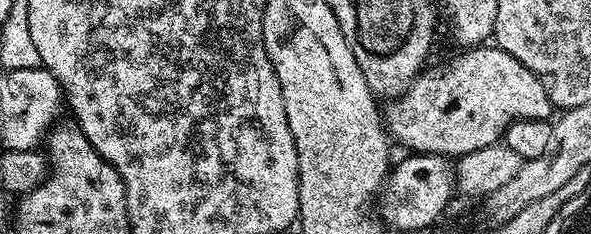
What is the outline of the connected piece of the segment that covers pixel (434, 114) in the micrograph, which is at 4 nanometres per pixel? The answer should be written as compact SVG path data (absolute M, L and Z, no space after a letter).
M480 44L464 49L444 70L427 70L416 77L405 94L390 103L385 110L385 125L396 143L408 146L416 154L441 154L462 156L477 152L477 148L489 148L506 135L511 123L521 118L550 119L553 111L551 96L545 84L532 70L525 68L521 60L509 56L509 52L494 44Z

